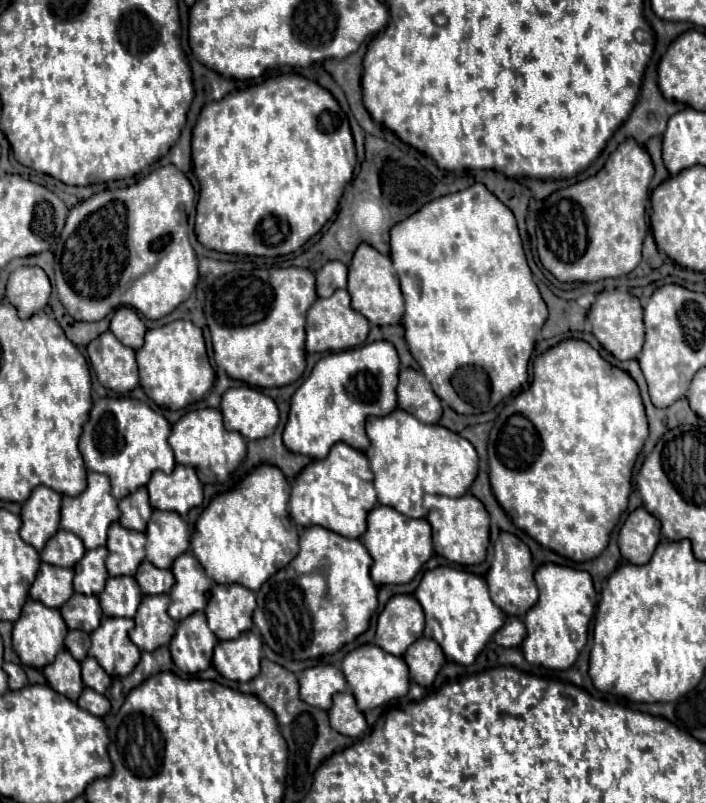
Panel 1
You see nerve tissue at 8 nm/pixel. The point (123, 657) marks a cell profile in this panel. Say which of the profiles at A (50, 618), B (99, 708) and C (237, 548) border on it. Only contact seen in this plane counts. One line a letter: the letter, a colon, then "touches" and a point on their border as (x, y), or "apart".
A: apart
B: apart
C: apart

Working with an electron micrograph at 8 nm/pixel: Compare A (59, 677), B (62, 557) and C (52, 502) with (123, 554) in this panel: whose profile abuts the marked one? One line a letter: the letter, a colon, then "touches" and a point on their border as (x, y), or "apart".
A: apart
B: apart
C: apart

